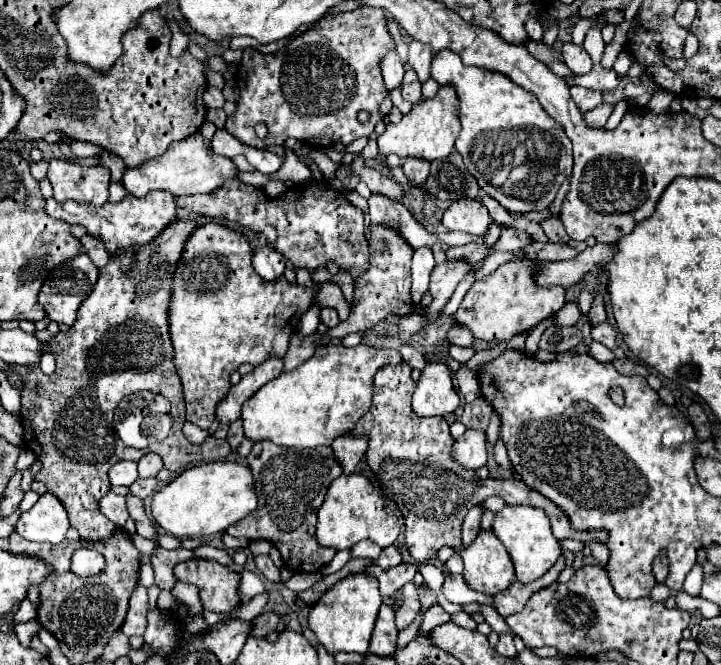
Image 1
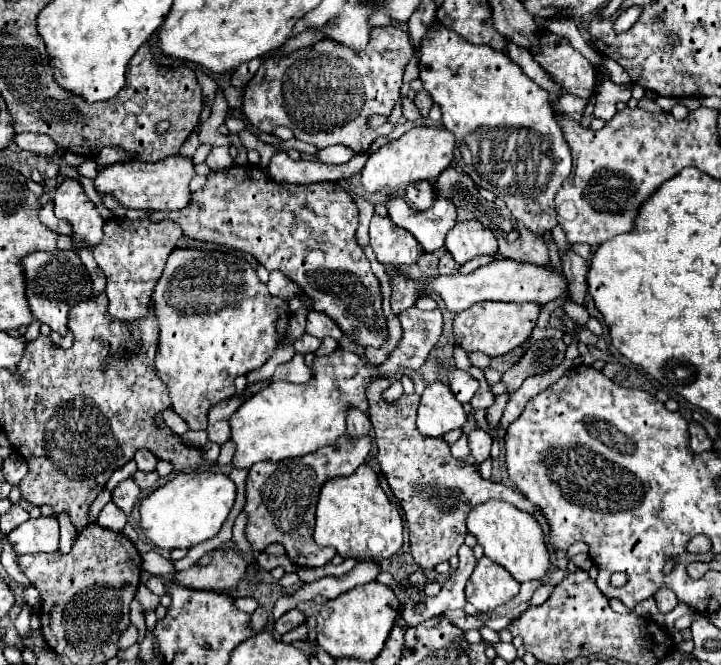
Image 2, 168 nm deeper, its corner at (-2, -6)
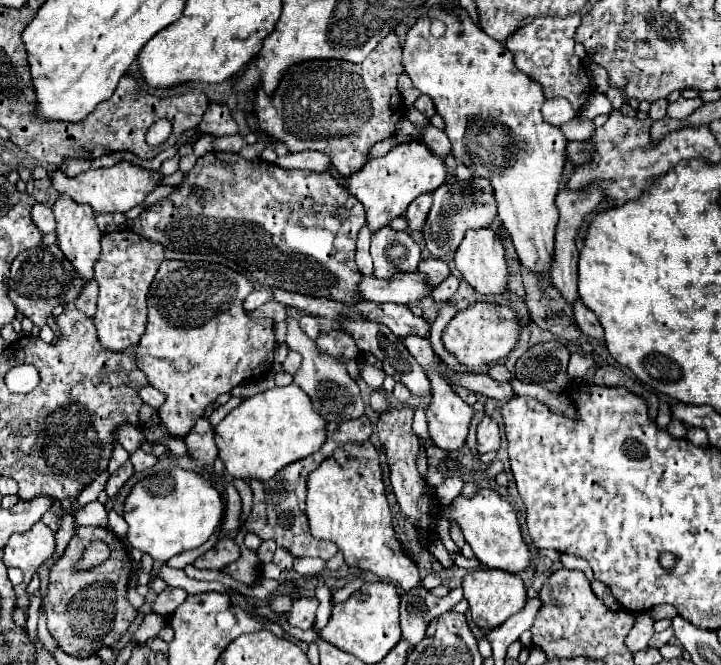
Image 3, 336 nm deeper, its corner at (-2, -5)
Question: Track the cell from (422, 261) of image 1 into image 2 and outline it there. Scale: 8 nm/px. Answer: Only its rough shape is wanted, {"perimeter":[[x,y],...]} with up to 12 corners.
{"perimeter":[[398,193],[384,201],[390,219],[410,231],[424,253],[444,245],[456,207],[436,199],[414,211]]}

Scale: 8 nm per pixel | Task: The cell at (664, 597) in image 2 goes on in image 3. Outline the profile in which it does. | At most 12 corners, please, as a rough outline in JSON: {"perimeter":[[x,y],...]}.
{"perimeter":[[656,606],[650,614],[654,620],[672,620],[676,610],[672,606]]}

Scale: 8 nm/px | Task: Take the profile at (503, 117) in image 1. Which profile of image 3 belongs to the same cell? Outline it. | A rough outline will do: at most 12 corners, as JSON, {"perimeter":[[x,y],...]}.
{"perimeter":[[454,4],[402,44],[454,158],[548,280],[566,136]]}

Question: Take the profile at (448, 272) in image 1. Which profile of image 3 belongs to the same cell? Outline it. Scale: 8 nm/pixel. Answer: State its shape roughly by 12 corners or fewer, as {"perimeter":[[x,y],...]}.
{"perimeter":[[374,366],[362,370],[362,378],[374,388],[382,388],[384,372]]}

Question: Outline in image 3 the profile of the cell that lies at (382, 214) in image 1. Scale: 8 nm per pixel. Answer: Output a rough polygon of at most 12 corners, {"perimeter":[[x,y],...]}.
{"perimeter":[[390,226],[372,234],[374,276],[414,272],[420,248]]}

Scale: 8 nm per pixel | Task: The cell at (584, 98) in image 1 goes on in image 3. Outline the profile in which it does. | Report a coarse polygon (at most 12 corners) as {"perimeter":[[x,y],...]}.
{"perimeter":[[562,98],[542,104],[542,118],[552,126],[572,120],[576,114]]}

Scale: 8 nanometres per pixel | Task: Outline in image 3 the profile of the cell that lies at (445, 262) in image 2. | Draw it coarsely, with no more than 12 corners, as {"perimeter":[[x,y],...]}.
{"perimeter":[[426,258],[416,272],[424,274],[426,284],[438,286],[450,276],[444,260]]}

